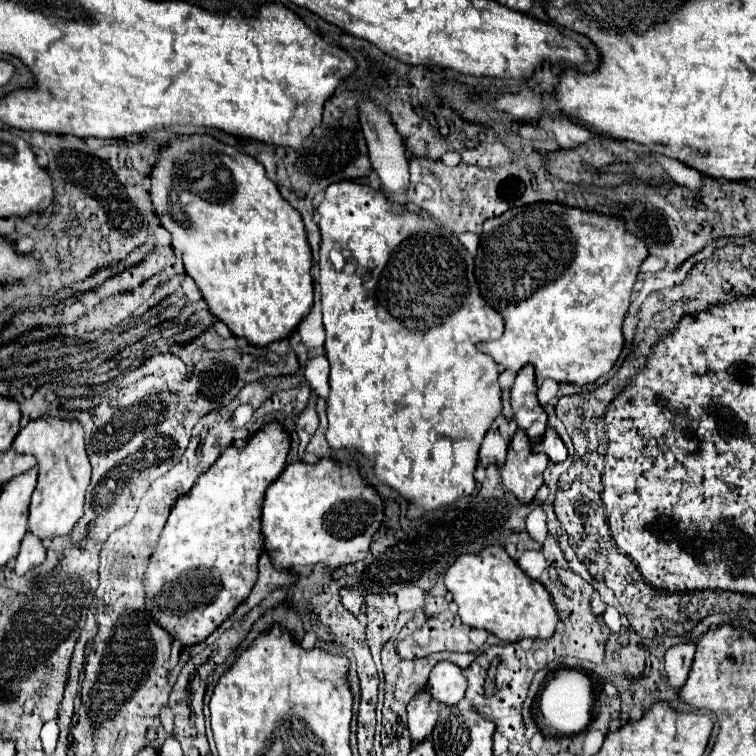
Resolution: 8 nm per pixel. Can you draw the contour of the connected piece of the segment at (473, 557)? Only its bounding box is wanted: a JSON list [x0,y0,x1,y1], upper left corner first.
[445,544,559,642]

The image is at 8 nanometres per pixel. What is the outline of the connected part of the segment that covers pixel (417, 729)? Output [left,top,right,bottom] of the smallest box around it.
[407,690,439,744]

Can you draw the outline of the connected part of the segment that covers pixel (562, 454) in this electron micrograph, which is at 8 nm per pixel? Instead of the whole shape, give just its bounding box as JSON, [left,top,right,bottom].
[541,428,567,462]

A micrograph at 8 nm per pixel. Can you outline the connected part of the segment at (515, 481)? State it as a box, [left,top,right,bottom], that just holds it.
[501,428,549,504]

